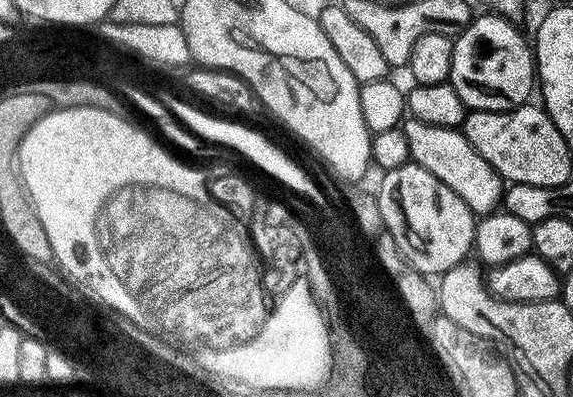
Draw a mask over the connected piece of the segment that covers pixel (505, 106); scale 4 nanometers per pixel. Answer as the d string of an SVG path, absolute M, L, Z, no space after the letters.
M478 16L473 24L456 38L453 47L451 84L459 91L466 110L479 113L510 113L530 104L539 85L534 46L506 17Z

